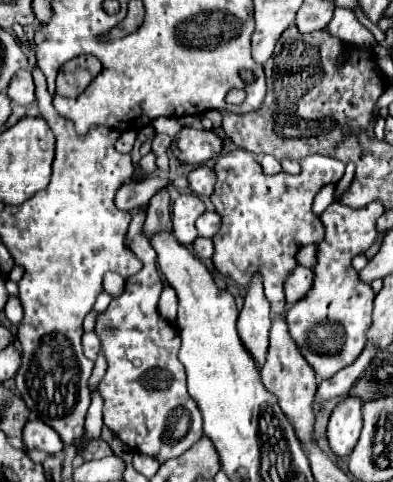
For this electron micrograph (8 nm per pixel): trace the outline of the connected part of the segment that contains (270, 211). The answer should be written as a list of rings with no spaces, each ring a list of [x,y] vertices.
[[[234,149],[216,159],[216,185],[210,201],[222,215],[222,229],[214,235],[214,267],[218,273],[236,281],[238,287],[248,289],[250,279],[258,273],[262,277],[264,295],[272,307],[272,315],[282,315],[286,307],[284,279],[296,267],[296,251],[306,243],[320,243],[324,227],[312,213],[312,199],[328,185],[338,183],[344,175],[344,163],[312,155],[300,161],[300,175],[264,175],[260,163],[252,153]]]

